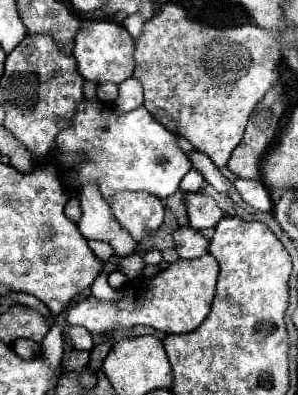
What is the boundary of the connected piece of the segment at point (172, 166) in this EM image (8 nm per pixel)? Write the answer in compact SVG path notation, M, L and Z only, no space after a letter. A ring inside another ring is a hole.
M89 100L79 104L73 124L61 132L55 150L83 154L85 160L71 170L77 174L81 186L97 180L105 200L119 190L145 190L157 198L167 198L179 188L181 178L191 170L187 154L181 152L177 140L171 140L161 124L155 124L153 116L143 114L139 108L115 116L109 104ZM151 132L157 132L157 138L151 138Z

